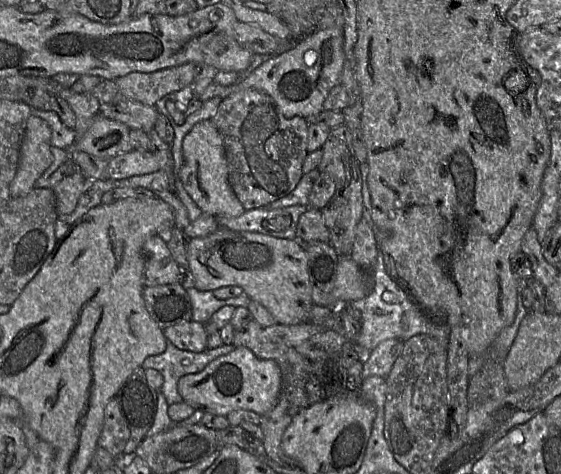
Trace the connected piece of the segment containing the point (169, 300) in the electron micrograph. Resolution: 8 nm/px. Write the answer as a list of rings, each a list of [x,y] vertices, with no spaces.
[[[180,283],[145,287],[143,298],[149,315],[162,330],[192,321],[192,304]]]

